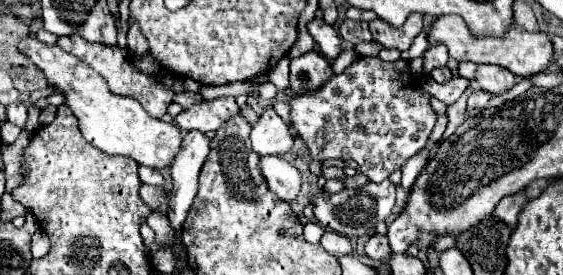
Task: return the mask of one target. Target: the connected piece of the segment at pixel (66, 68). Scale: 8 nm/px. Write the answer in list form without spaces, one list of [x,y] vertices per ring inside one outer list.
[[[34,36],[22,38],[18,44],[18,50],[44,72],[48,86],[56,88],[64,94],[64,104],[72,108],[74,116],[78,118],[78,126],[82,136],[96,146],[98,150],[110,154],[110,156],[128,156],[134,158],[138,164],[160,170],[170,168],[176,152],[180,150],[182,132],[178,126],[152,118],[140,102],[136,102],[132,96],[118,96],[110,92],[106,80],[92,72],[88,64],[78,60],[76,56],[70,56],[68,52],[60,50],[56,44],[44,44]]]

